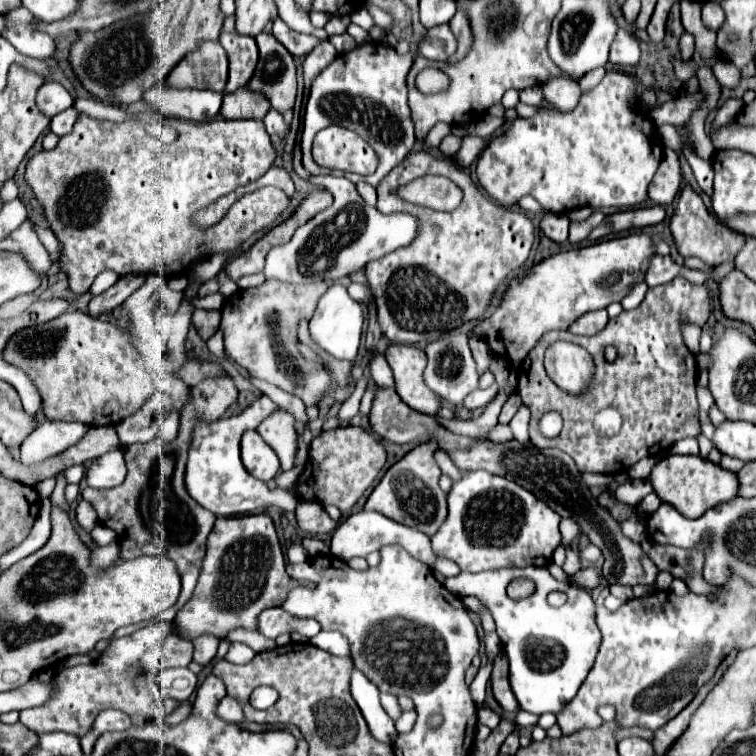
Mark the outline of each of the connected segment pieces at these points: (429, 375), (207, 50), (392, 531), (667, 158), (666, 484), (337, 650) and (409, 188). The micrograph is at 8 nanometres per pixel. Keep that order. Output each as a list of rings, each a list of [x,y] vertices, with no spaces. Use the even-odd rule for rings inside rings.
[[[464,334],[458,336],[446,336],[426,346],[428,366],[424,370],[426,384],[446,402],[452,402],[454,406],[462,404],[466,394],[474,392],[478,388],[478,370],[476,362],[472,358],[472,352],[468,348],[468,338]]]
[[[204,40],[196,50],[188,52],[164,78],[174,88],[210,88],[222,92],[228,78],[228,56],[220,42]]]
[[[368,510],[356,512],[338,524],[338,528],[332,534],[330,553],[332,556],[347,562],[354,557],[365,558],[366,554],[380,550],[384,544],[402,544],[402,548],[406,548],[414,558],[418,558],[426,564],[434,562],[430,540],[424,532],[410,528],[410,526],[404,526],[404,524],[398,524],[398,522],[378,514],[378,512],[368,512]]]
[[[665,148],[662,164],[650,182],[648,196],[656,204],[672,204],[681,188],[682,174],[679,157],[670,148]]]
[[[670,454],[662,458],[654,466],[650,474],[650,482],[662,502],[674,504],[674,508],[678,508],[678,512],[682,512],[688,518],[698,518],[706,510],[738,496],[738,474],[732,470],[724,470],[722,466],[704,460],[700,456]]]
[[[320,632],[310,640],[310,644],[338,656],[338,658],[350,658],[350,642],[340,632]]]
[[[424,176],[400,188],[400,196],[408,202],[444,210],[444,202],[460,202],[462,190],[444,176]]]

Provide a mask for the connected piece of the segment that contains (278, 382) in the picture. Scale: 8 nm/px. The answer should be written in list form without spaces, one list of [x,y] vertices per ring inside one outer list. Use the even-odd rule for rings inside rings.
[[[264,282],[262,286],[238,290],[222,306],[220,328],[224,332],[224,348],[236,364],[248,370],[250,376],[266,380],[288,394],[304,400],[306,406],[318,406],[332,386],[332,378],[326,368],[306,360],[298,350],[298,324],[314,314],[318,294],[314,298],[294,296],[292,284]],[[302,300],[302,302],[300,302]],[[230,302],[230,304],[228,304]]]

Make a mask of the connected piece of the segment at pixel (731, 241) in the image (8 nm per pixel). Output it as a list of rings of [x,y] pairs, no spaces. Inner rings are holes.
[[[686,184],[680,190],[680,198],[678,198],[678,204],[674,208],[674,216],[670,220],[670,230],[674,234],[678,252],[684,258],[696,256],[708,266],[718,266],[718,264],[722,264],[726,260],[734,260],[734,256],[738,254],[738,250],[744,246],[744,240],[746,240],[742,234],[738,234],[738,232],[730,230],[728,226],[720,224],[716,220],[716,216],[704,206],[702,198],[692,190],[690,184]]]

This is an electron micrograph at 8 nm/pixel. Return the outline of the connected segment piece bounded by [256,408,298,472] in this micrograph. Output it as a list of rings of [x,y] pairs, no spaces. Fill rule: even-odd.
[[[278,408],[256,428],[256,432],[264,438],[266,444],[274,448],[274,452],[278,452],[282,470],[292,470],[298,452],[296,418],[290,412]]]

